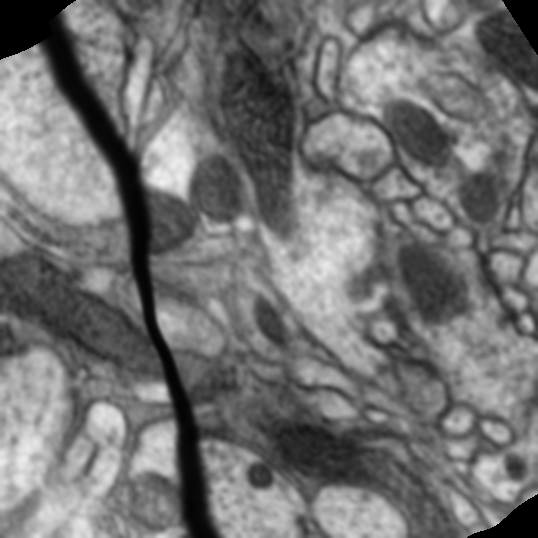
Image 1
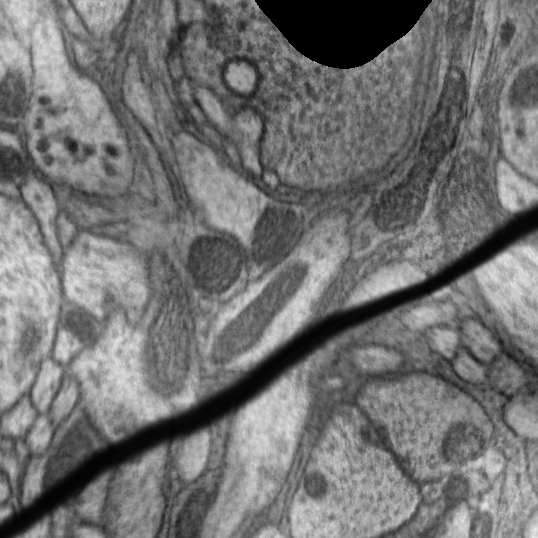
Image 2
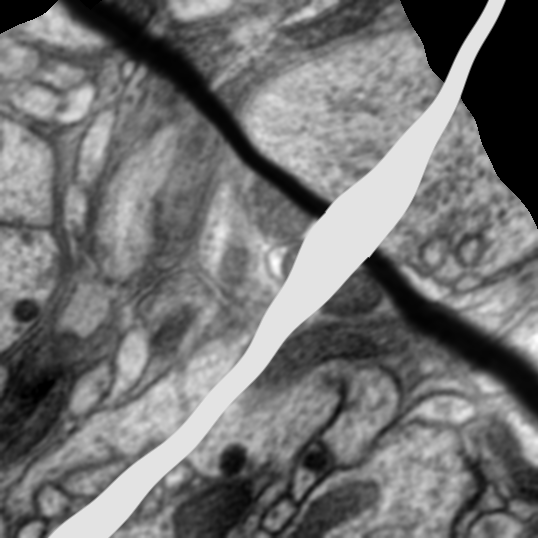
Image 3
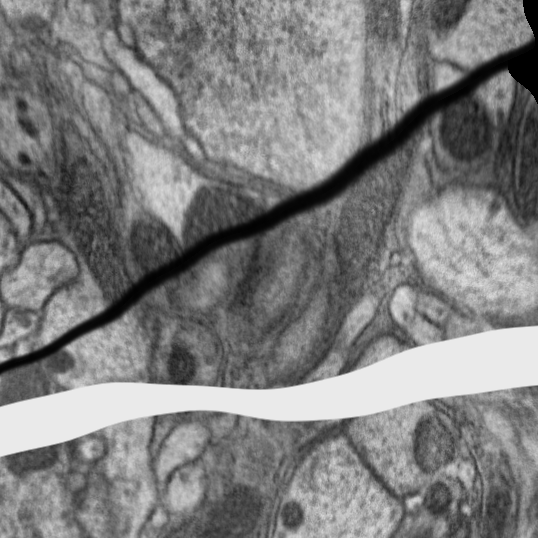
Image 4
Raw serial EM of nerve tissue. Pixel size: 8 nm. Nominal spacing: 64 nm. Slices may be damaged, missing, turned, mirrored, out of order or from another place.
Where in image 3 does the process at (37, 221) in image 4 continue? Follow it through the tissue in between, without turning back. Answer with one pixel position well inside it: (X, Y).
(423, 386)

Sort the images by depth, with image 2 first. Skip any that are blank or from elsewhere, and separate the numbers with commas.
2, 3, 4, 1

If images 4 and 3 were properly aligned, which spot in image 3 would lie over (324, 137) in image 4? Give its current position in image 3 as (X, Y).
(270, 121)

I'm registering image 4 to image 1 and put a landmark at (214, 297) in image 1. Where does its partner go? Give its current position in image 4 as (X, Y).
(217, 309)

